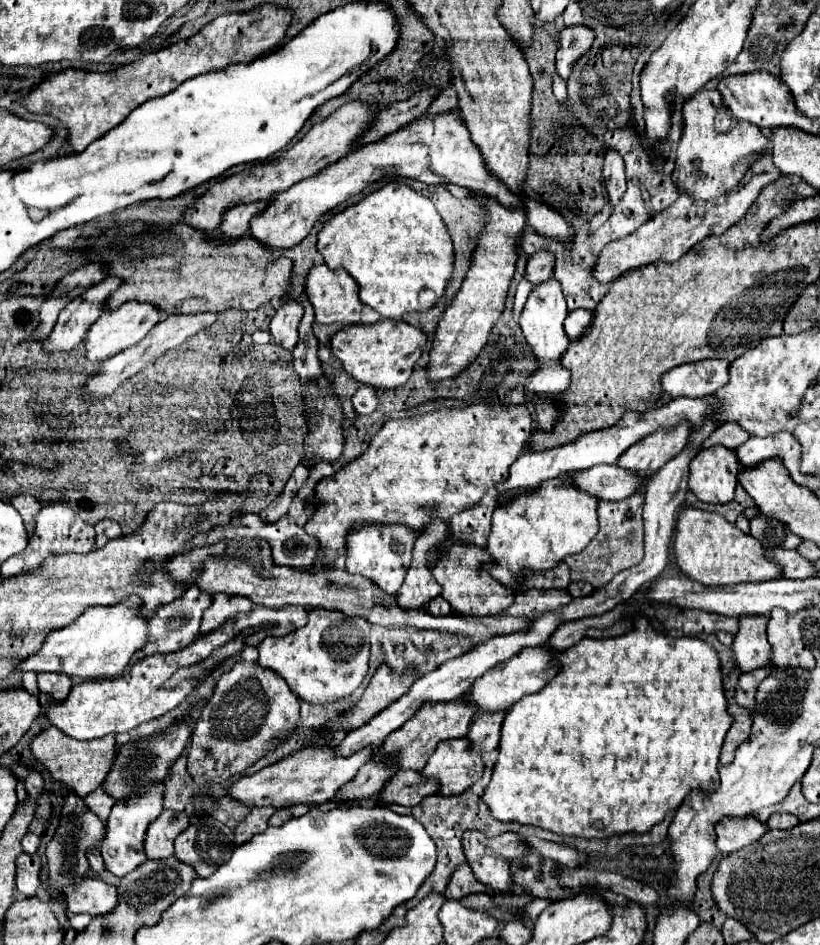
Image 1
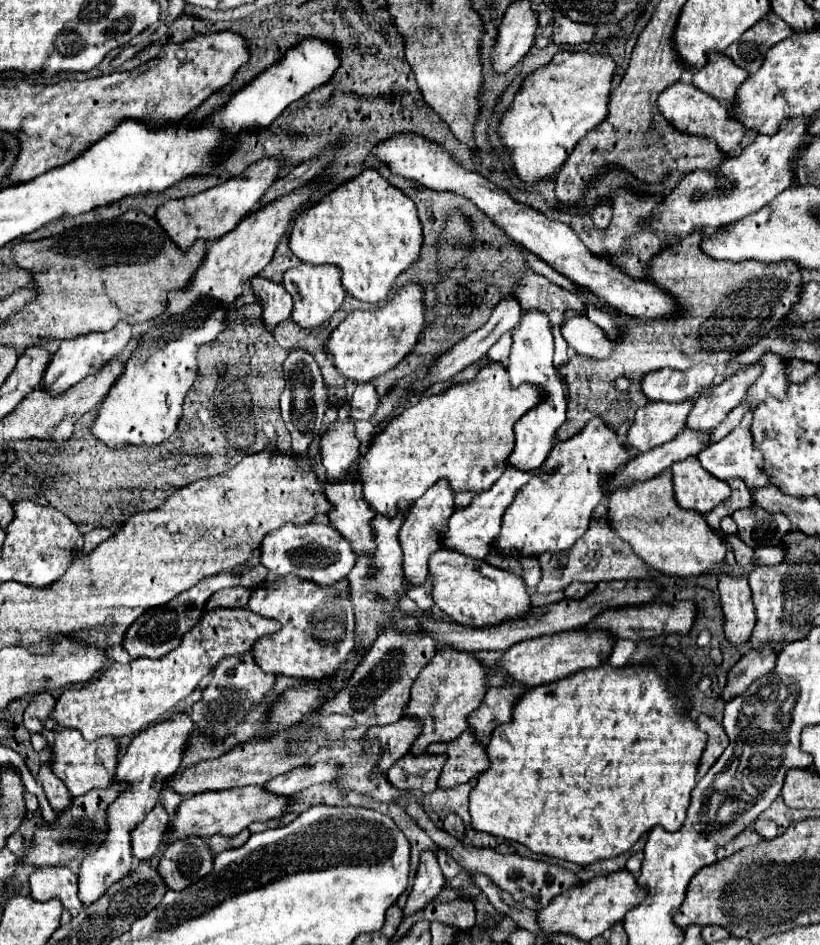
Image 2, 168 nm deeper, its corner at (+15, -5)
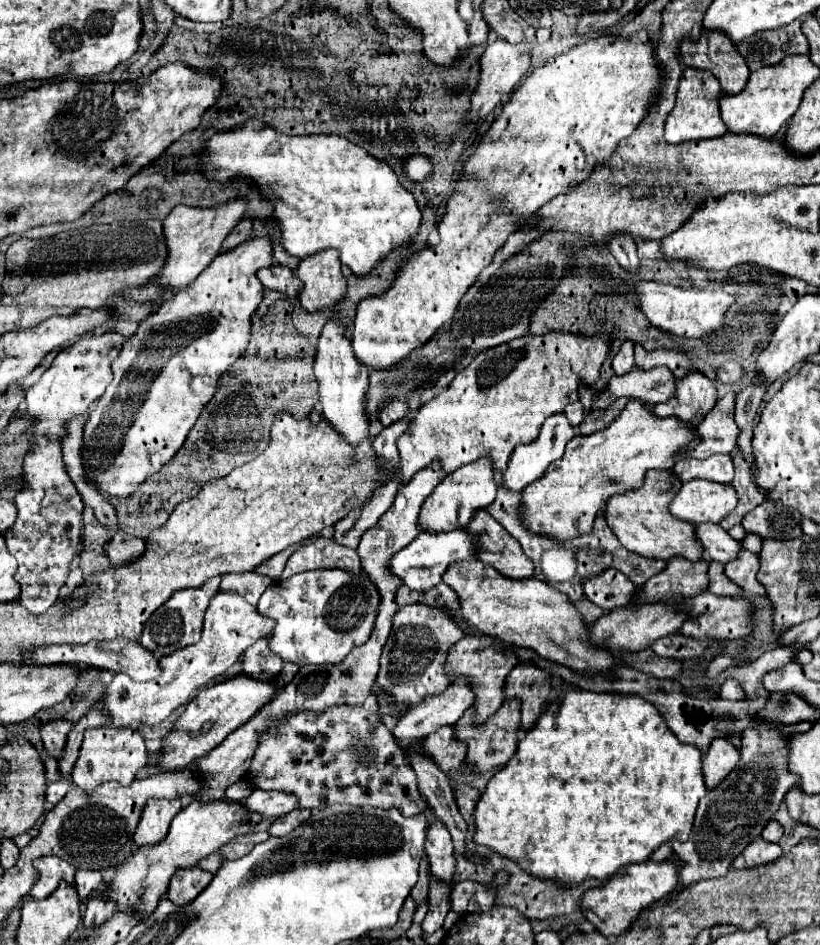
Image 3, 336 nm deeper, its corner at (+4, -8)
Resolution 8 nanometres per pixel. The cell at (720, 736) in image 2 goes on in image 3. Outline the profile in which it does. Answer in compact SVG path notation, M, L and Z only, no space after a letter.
M727 737L713 739L703 757L703 779L707 789L715 789L739 763L739 751Z

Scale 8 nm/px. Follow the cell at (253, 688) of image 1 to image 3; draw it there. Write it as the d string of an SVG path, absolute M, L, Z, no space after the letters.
M261 639L251 649L245 651L245 659L243 659L245 675L271 679L271 677L277 677L281 669L283 669L283 661L279 659L279 655L275 655L269 649L269 639Z

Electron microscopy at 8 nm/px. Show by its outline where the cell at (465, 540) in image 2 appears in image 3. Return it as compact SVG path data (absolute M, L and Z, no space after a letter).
M455 529L449 533L419 533L407 547L397 551L387 561L387 567L405 585L419 591L423 587L431 587L435 583L441 583L441 575L451 563L475 557L475 551L477 551L477 539L469 533L465 533L463 529Z

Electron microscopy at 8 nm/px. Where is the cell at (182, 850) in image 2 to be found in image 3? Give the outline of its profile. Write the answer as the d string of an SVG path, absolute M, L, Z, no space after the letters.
M199 867L177 871L169 883L167 899L179 907L189 905L209 885L211 879L213 875L209 871L201 871Z

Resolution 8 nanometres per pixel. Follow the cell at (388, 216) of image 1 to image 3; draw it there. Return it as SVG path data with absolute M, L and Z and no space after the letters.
M251 117L243 125L219 131L207 139L199 153L197 171L219 183L245 179L257 185L261 197L271 201L275 207L267 223L279 229L281 245L289 255L303 259L315 251L335 247L341 253L341 263L345 263L355 275L367 275L375 263L407 243L409 237L417 235L421 225L421 209L413 195L399 183L393 169L385 161L369 155L363 147L339 135L291 137L275 131L275 127L267 125L259 117Z

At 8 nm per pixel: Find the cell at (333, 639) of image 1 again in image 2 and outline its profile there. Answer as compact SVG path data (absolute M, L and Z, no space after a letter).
M284 576L268 588L256 588L248 608L282 624L276 634L262 636L252 648L252 656L264 672L304 678L304 682L334 678L356 648L354 610L342 584L316 586L296 576Z

